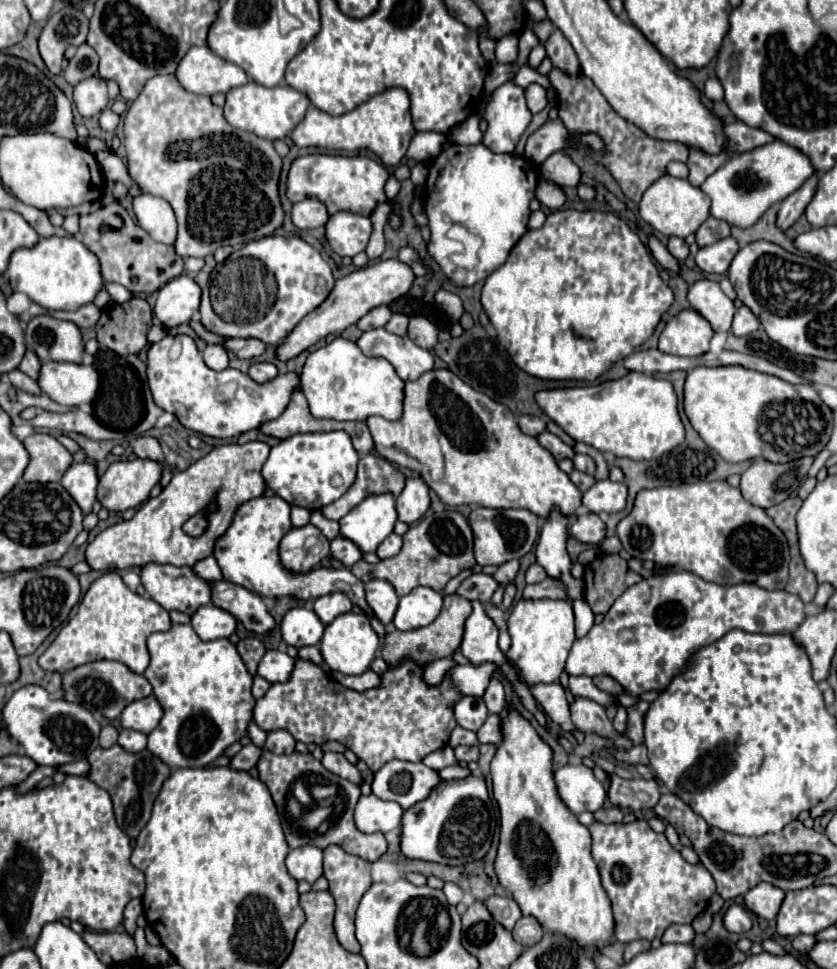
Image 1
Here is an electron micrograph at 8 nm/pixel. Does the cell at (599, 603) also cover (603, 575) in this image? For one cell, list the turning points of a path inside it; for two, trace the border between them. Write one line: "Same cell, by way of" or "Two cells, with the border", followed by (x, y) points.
Same cell, by way of (600, 588)

